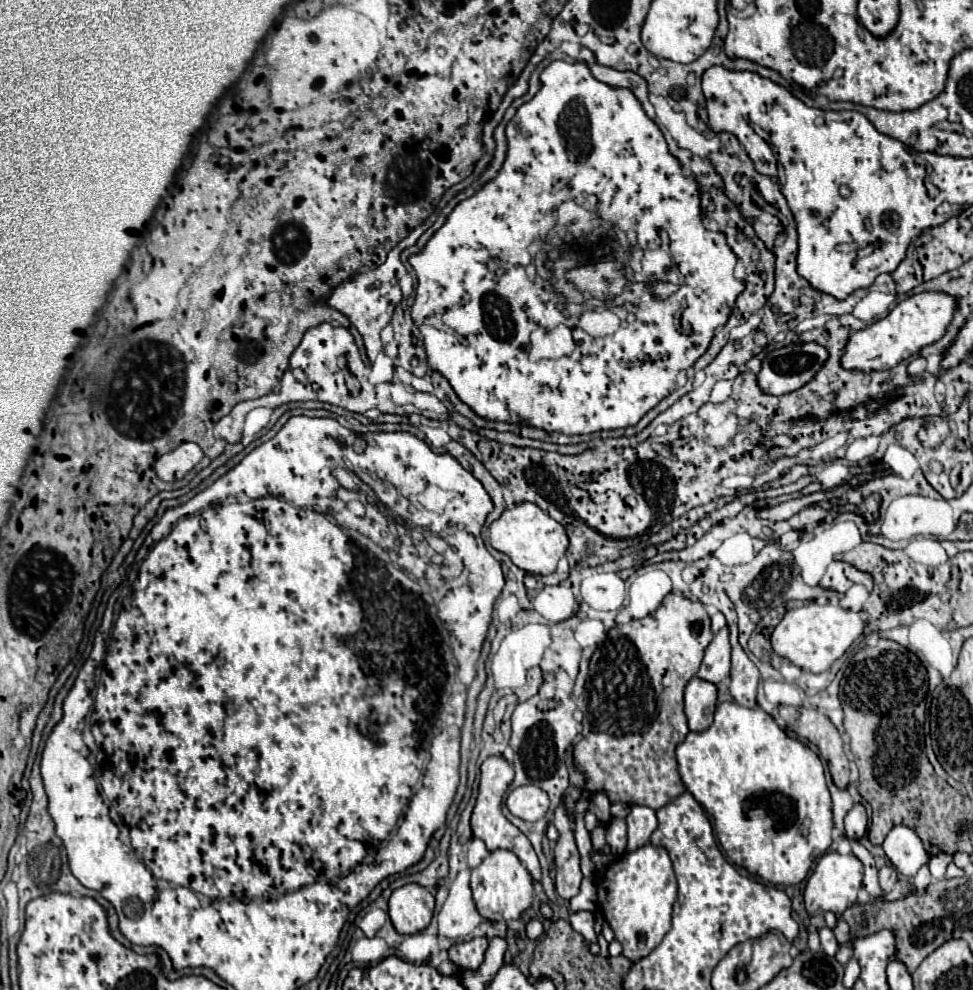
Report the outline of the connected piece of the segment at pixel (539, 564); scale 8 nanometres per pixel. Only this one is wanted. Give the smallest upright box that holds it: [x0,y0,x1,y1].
[488,503,568,575]

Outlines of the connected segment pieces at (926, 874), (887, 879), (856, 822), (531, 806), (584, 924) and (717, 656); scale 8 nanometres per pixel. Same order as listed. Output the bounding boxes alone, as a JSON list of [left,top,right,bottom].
[[912,867,932,895],[878,867,898,893],[844,803,868,839],[506,785,550,821],[570,911,598,943],[698,629,730,685]]

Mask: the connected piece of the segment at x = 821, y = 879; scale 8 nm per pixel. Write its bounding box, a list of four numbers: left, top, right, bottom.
[804,853,864,915]

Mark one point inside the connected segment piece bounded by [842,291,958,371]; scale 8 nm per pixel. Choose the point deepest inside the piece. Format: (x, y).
(919, 320)

